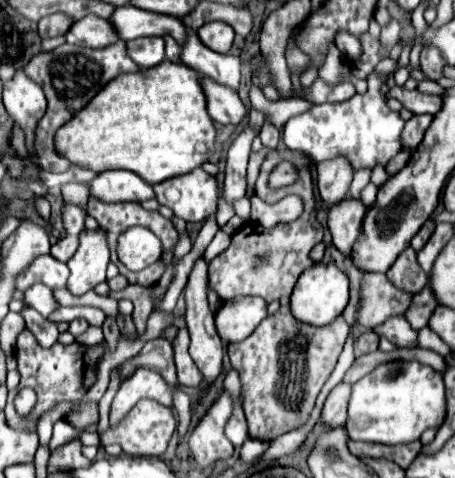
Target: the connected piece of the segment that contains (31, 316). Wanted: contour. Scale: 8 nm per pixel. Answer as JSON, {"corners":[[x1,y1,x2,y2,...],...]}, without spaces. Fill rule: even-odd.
{"corners":[[24,307,21,311,26,327,34,334,42,347,49,348,58,340,57,323,49,322,35,309,26,308,28,307]]}

